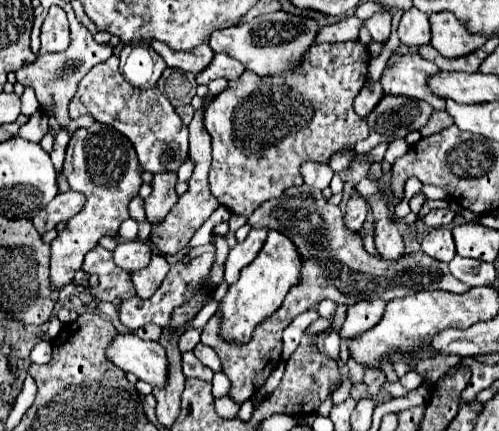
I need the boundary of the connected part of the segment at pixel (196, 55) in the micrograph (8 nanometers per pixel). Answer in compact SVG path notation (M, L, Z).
M160 40L150 42L150 46L166 60L170 68L178 68L182 72L192 72L192 74L200 74L204 68L208 68L208 64L214 58L214 52L208 44L202 44L200 48L194 48L192 52L172 50L168 44L162 44Z

